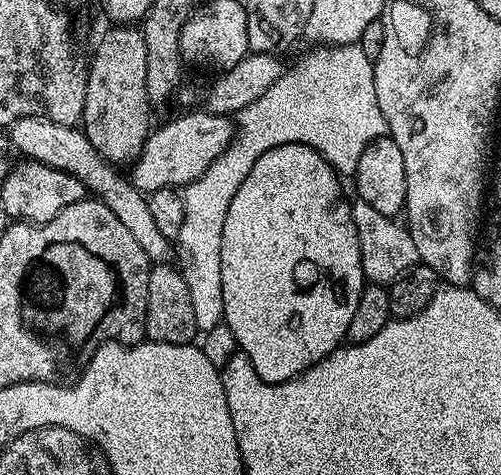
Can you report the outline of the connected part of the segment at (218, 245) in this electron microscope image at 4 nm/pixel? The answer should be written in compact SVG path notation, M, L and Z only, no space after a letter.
M358 43L316 45L309 55L300 59L296 68L285 70L258 101L246 105L238 113L238 126L234 131L232 144L216 158L214 165L202 173L193 183L183 188L186 217L182 217L182 233L178 240L180 255L184 258L182 270L184 280L190 289L190 305L194 305L194 321L197 332L205 333L224 323L224 302L222 301L222 228L226 225L226 209L234 201L234 193L242 189L242 181L250 177L250 169L258 157L278 145L301 143L312 147L341 176L351 176L358 169L358 158L366 145L383 138L388 132L386 119L378 106L375 92L373 60L366 57Z

